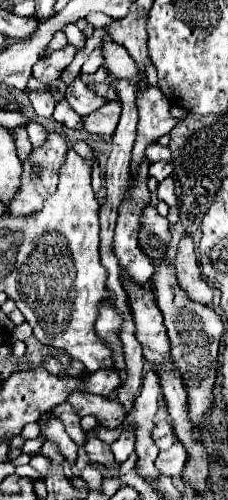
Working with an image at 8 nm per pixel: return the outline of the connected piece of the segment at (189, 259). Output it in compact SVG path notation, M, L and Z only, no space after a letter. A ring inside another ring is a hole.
M184 237L178 245L178 257L176 257L176 277L182 291L190 295L190 299L198 303L212 303L212 289L204 281L204 275L200 271L194 243L190 237Z

